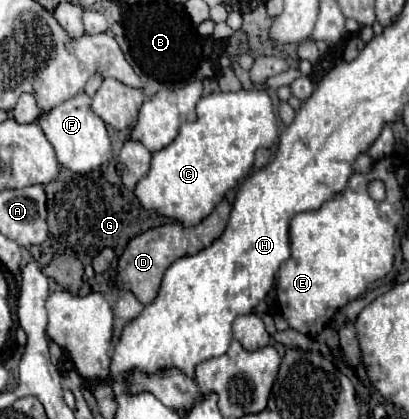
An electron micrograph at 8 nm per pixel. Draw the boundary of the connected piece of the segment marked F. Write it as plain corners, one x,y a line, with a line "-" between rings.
79,93
63,101
59,107
53,107
51,111
43,111
37,123
53,145
57,161
73,173
87,173
111,157
111,139
107,127
103,119
93,113
91,97
87,93

